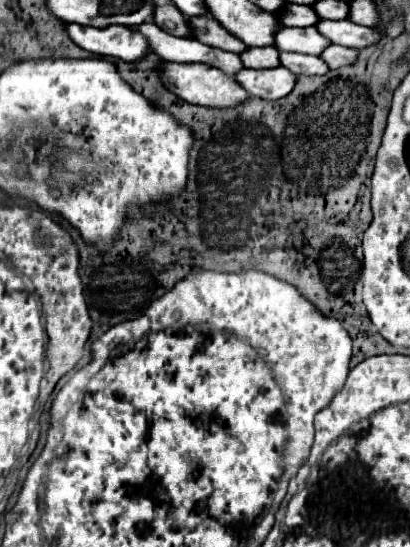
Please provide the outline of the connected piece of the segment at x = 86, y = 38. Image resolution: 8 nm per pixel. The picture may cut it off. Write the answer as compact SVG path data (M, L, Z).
M67 24L65 32L77 46L99 56L115 56L125 62L135 62L149 52L147 40L125 26L95 28L95 26Z

